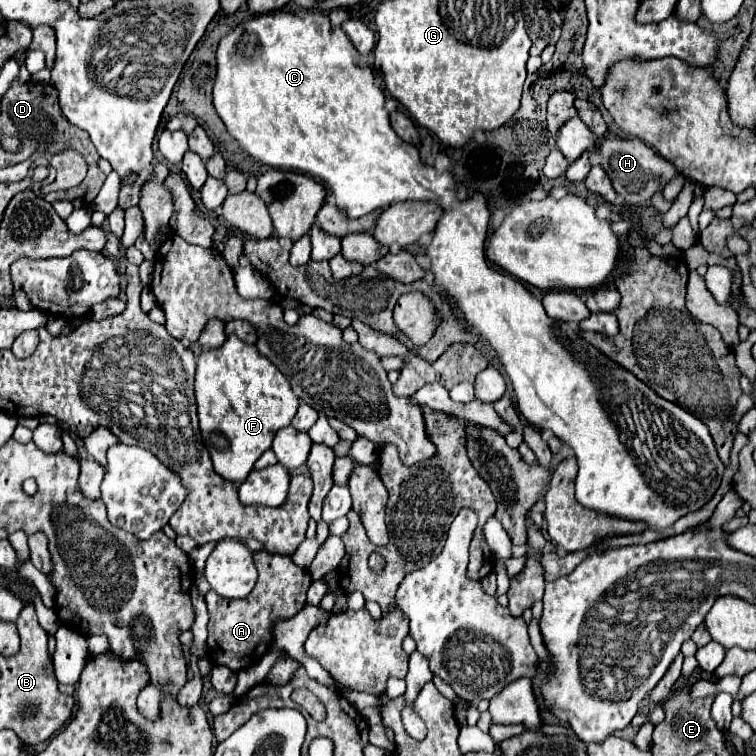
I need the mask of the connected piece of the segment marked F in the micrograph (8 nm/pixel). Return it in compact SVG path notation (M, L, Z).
M237 335L227 337L221 347L205 349L201 353L195 375L195 401L201 437L211 455L213 467L223 479L233 483L243 483L247 479L255 461L271 447L275 433L291 423L299 407L299 399L291 391L285 375L267 357L263 357L255 345L241 341Z

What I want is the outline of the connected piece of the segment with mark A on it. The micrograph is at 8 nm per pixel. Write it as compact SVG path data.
M259 551L255 553L255 565L259 579L247 599L223 599L215 595L215 591L205 595L207 609L211 611L207 657L213 661L213 665L225 665L231 667L231 671L241 671L243 667L255 665L269 651L271 625L277 619L293 617L305 607L305 593L313 581L311 575L297 567L287 555Z

